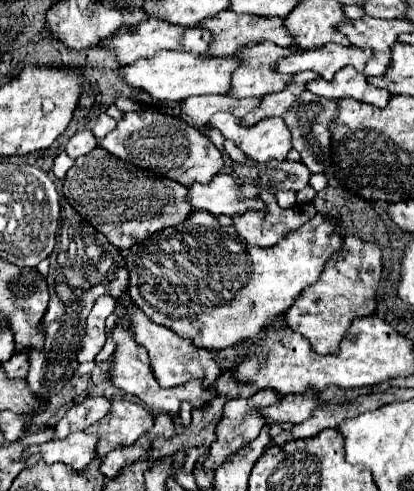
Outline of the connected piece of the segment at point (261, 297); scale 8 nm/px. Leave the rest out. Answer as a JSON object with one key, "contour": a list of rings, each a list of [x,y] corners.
{"contour":[[[192,210],[190,216],[188,216],[184,222],[180,222],[178,226],[170,226],[170,228],[158,230],[158,232],[150,234],[150,238],[146,238],[146,240],[134,244],[134,246],[126,252],[124,262],[126,262],[128,280],[130,280],[128,292],[130,292],[130,298],[136,302],[136,306],[138,306],[140,310],[144,310],[144,312],[150,316],[152,322],[158,322],[158,324],[162,324],[162,326],[168,326],[168,328],[174,330],[176,334],[194,340],[196,346],[202,346],[202,348],[208,348],[208,350],[224,350],[224,348],[236,346],[236,344],[240,344],[240,342],[252,342],[254,338],[258,338],[258,334],[260,334],[266,326],[270,326],[270,322],[274,322],[278,316],[282,316],[282,314],[294,304],[294,300],[298,298],[298,294],[300,294],[306,286],[310,286],[310,284],[314,284],[314,282],[318,280],[324,262],[326,262],[332,254],[336,254],[336,250],[340,250],[340,246],[342,246],[342,234],[340,234],[338,226],[336,226],[332,220],[322,218],[322,214],[316,214],[310,222],[306,222],[306,224],[302,224],[298,230],[290,232],[284,240],[280,240],[280,242],[274,244],[272,248],[256,248],[256,246],[250,246],[246,240],[242,240],[242,238],[236,234],[236,230],[234,230],[232,226],[220,226],[218,220],[216,220],[212,214],[208,214],[206,210]]]}

